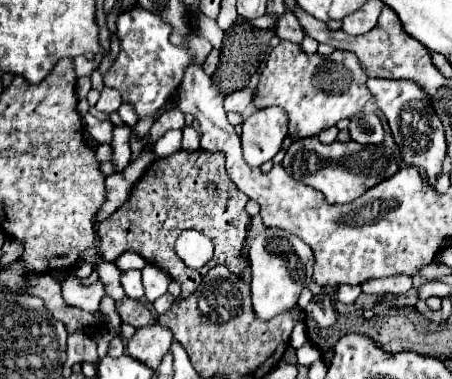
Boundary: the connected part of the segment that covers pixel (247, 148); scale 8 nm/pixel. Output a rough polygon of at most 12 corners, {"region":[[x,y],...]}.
{"region":[[271,106],[243,124],[249,166],[271,160],[287,136],[287,112]]}

